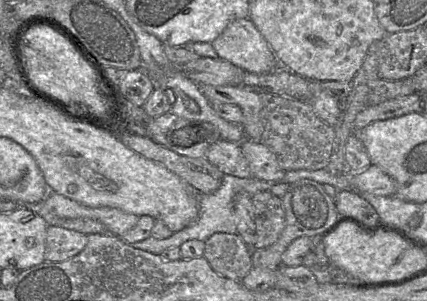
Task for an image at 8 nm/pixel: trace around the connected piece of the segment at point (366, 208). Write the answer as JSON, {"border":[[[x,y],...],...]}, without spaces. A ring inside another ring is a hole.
{"border":[[[339,190],[334,203],[340,216],[354,217],[368,230],[382,223],[375,208],[356,191]]]}

